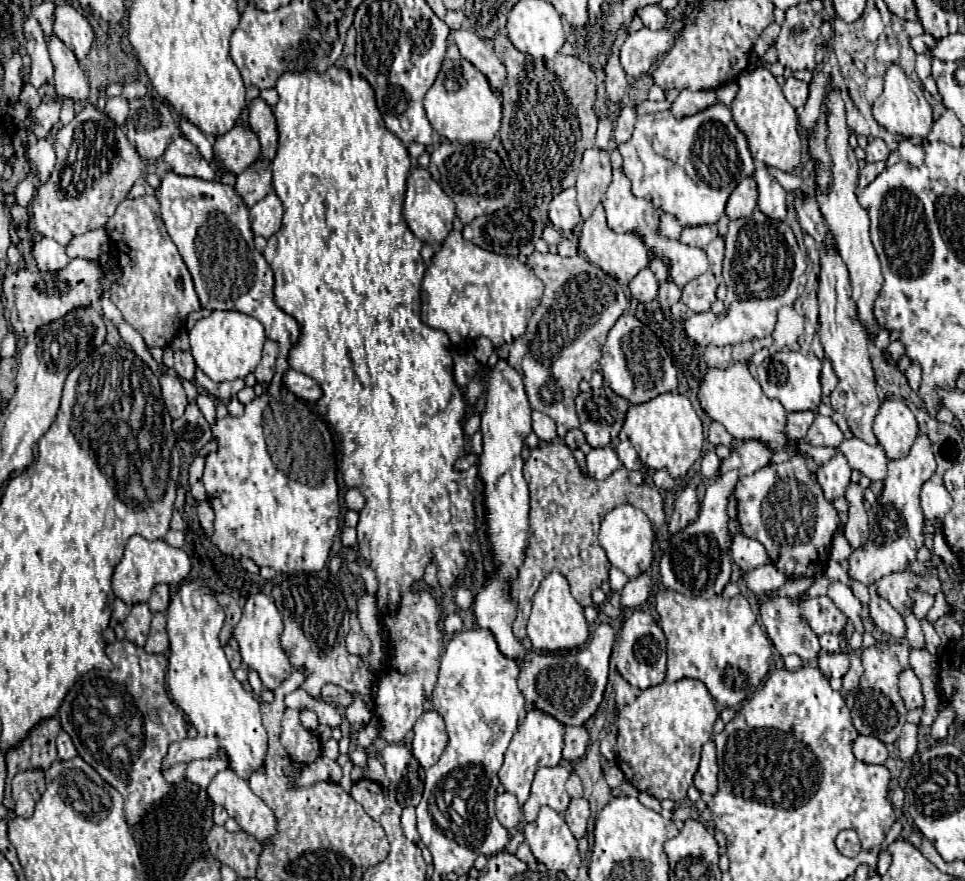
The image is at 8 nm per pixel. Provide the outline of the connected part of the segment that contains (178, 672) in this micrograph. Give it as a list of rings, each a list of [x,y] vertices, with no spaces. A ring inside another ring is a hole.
[[[203,580],[183,582],[171,598],[167,610],[167,634],[171,640],[167,686],[173,702],[187,714],[197,730],[197,738],[171,744],[163,770],[177,762],[225,756],[225,760],[229,760],[229,768],[249,782],[251,774],[265,764],[267,732],[261,722],[257,698],[235,680],[219,644],[223,620],[223,608],[209,594]]]

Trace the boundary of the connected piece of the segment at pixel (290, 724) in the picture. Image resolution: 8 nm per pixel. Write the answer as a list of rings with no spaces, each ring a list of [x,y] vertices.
[[[285,708],[285,716],[283,716],[281,726],[283,726],[281,744],[285,746],[285,750],[289,752],[291,758],[305,762],[305,764],[311,764],[311,762],[315,762],[317,756],[321,756],[319,738],[315,736],[315,732],[303,728],[297,710]]]

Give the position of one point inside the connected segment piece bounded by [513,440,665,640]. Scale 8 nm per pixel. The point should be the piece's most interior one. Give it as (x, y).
(566, 508)

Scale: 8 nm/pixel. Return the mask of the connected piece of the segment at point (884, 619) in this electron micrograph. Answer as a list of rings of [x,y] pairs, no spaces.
[[[869,584],[869,594],[871,594],[869,614],[875,622],[875,626],[885,634],[891,634],[895,638],[903,638],[905,636],[903,616],[885,598],[877,596],[877,586],[875,584]]]

